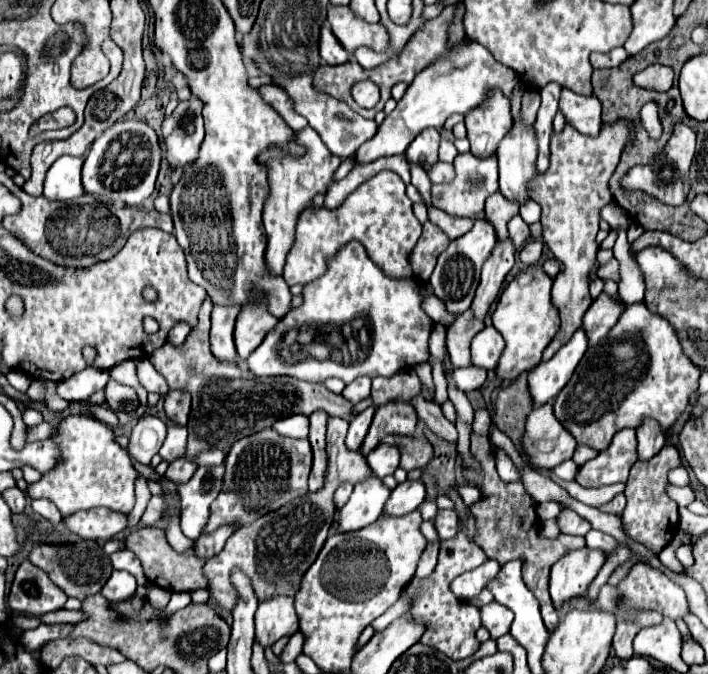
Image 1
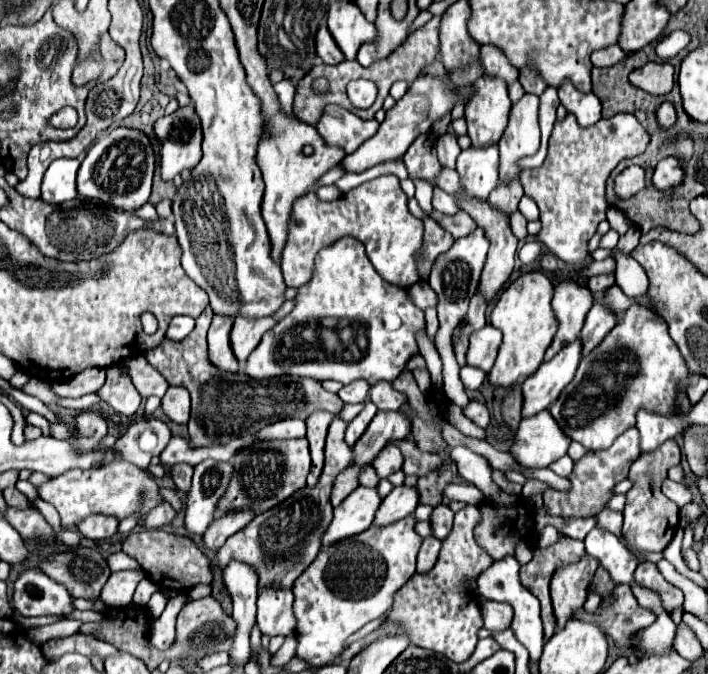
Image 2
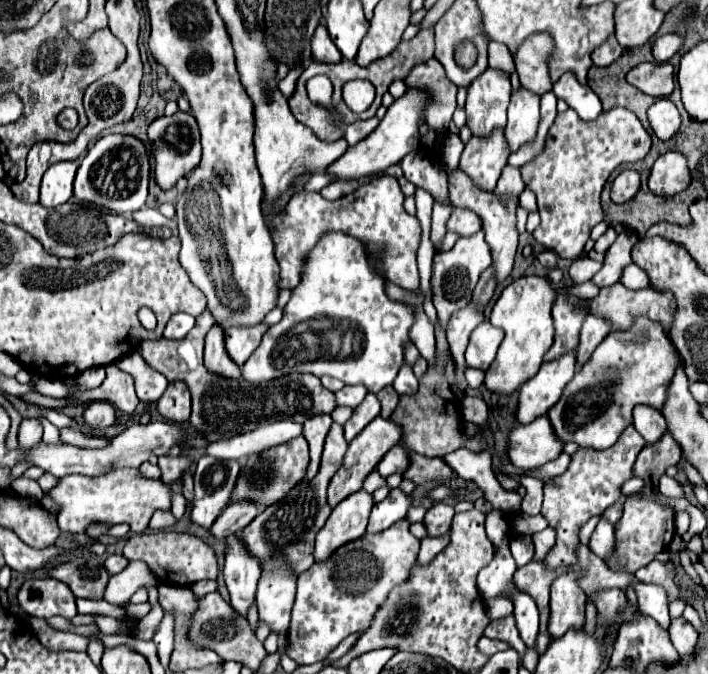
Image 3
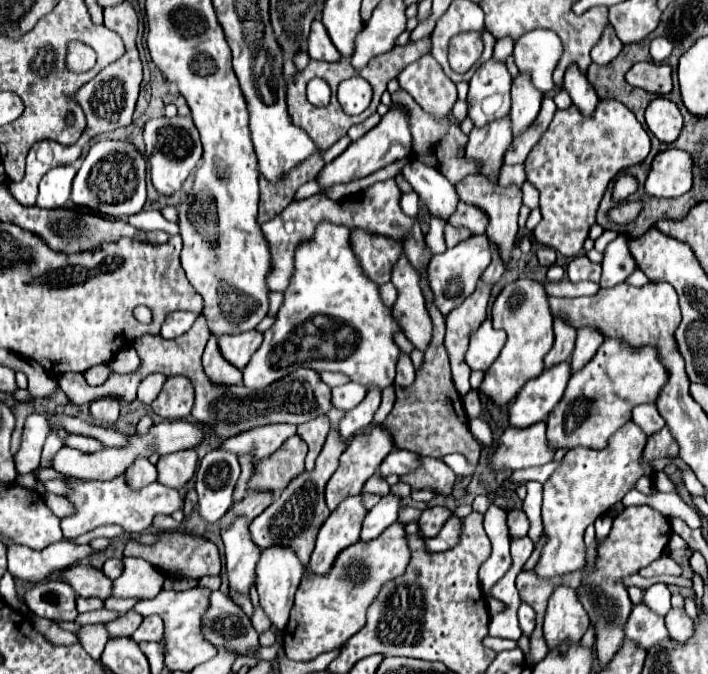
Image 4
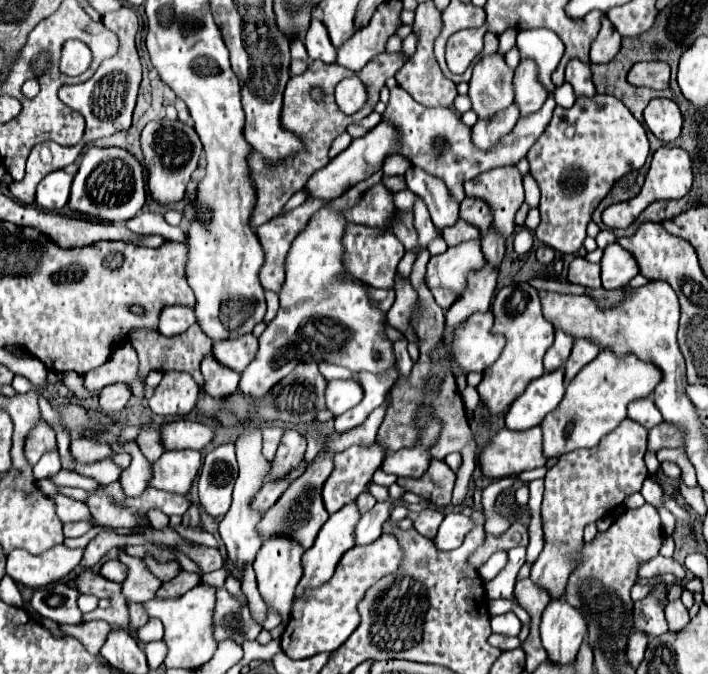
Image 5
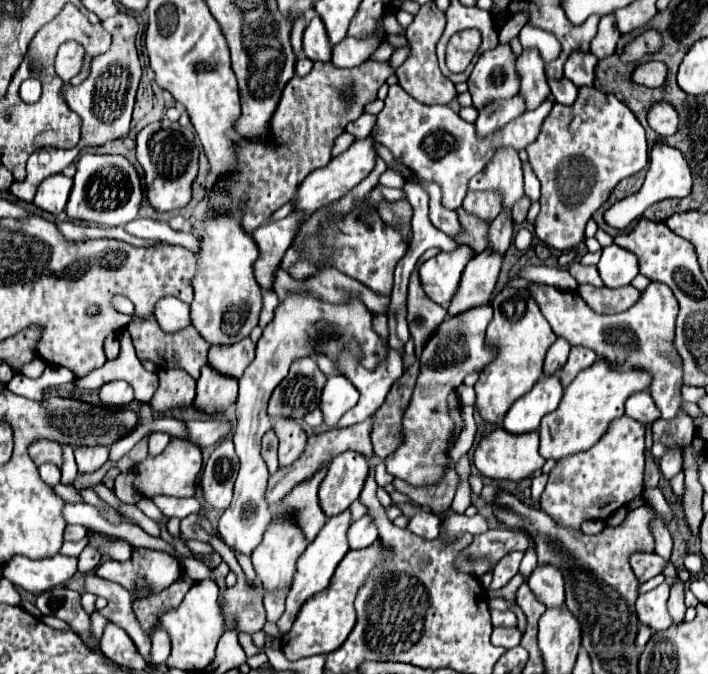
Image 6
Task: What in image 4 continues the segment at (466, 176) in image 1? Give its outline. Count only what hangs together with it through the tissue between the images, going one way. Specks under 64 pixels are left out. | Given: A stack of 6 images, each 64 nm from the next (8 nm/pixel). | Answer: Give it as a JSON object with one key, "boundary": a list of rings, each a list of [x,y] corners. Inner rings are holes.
{"boundary":[[[504,116],[492,124],[474,128],[470,132],[466,156],[482,160],[484,164],[482,174],[496,178],[502,168],[502,156],[510,142],[512,142],[512,122],[510,116]],[[431,215],[430,230],[425,236],[425,242],[433,255],[443,253],[447,247],[444,239],[446,221]]]}

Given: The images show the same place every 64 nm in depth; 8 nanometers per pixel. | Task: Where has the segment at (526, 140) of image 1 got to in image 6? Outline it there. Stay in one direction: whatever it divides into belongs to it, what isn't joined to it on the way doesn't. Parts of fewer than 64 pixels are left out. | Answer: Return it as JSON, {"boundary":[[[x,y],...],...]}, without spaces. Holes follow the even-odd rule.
{"boundary":[[[536,48],[522,50],[522,54],[516,60],[516,68],[520,72],[520,94],[526,100],[526,108],[534,110],[550,94],[544,74],[544,60]]]}

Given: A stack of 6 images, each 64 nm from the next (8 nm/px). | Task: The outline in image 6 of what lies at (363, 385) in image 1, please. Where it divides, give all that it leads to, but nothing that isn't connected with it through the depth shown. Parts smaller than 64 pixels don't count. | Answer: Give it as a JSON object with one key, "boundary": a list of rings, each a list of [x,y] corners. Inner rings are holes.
{"boundary":[[[330,376],[320,396],[320,410],[324,414],[324,424],[334,428],[342,418],[342,414],[356,404],[356,400],[358,392],[348,378]]]}

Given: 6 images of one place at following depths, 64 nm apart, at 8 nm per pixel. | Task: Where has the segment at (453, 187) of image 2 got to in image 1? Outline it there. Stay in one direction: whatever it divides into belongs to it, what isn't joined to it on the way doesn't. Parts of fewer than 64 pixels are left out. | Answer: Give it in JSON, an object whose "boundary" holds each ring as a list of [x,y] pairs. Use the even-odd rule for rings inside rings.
{"boundary":[[[438,162],[428,170],[428,178],[432,180],[432,184],[450,182],[454,178],[454,166],[446,164],[446,162]]]}

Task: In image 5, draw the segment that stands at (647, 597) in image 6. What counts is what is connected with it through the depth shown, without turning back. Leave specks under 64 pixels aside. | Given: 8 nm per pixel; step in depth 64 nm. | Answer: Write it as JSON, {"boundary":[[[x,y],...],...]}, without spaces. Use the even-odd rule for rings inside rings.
{"boundary":[[[660,586],[658,590],[650,592],[644,600],[634,602],[634,628],[642,630],[650,636],[658,636],[668,632],[668,624],[664,618],[664,608],[662,608],[662,600],[666,598],[668,588]]]}

